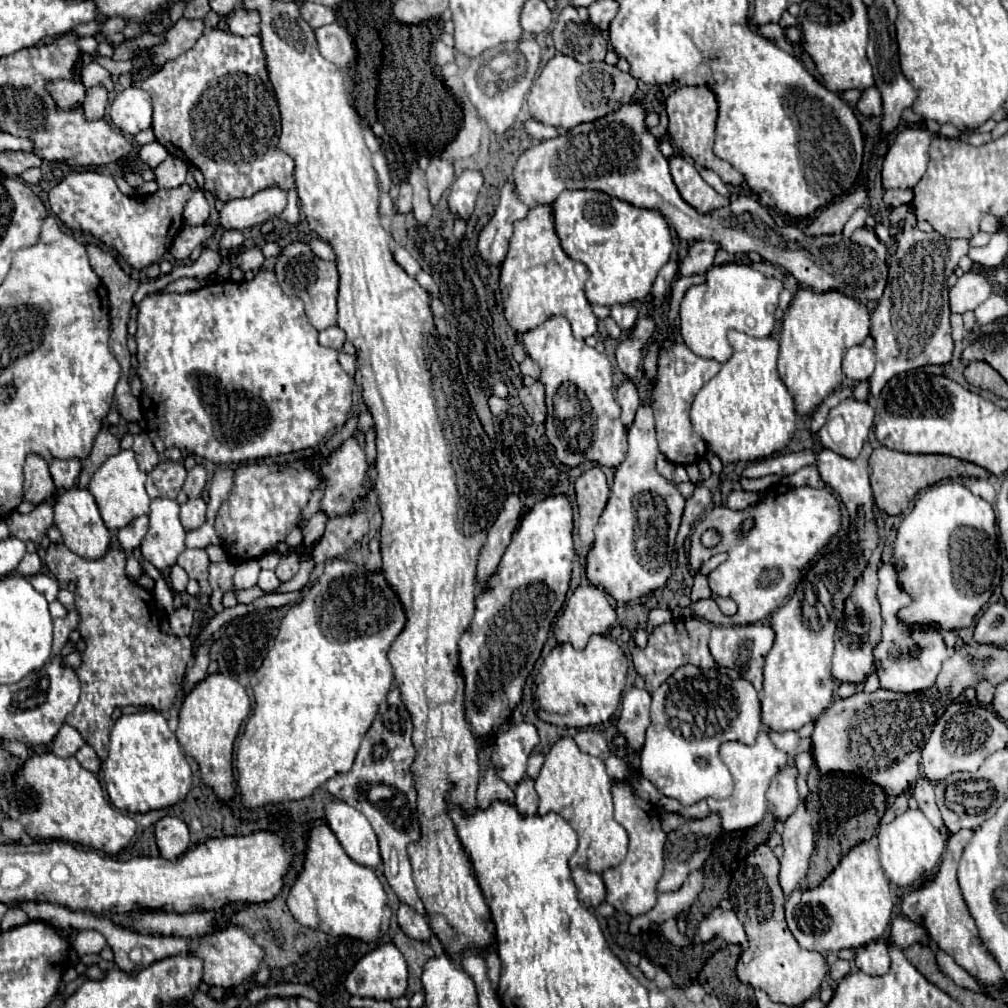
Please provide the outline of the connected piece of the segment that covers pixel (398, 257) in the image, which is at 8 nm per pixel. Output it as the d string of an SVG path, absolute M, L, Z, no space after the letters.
M395 247L393 249L393 255L395 255L395 261L409 273L409 275L417 275L419 271L421 271L421 265L419 265L419 261L417 259L413 259L403 247Z

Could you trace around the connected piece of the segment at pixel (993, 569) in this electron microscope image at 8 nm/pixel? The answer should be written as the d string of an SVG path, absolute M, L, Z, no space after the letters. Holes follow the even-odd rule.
M969 478L942 481L925 489L897 531L893 563L899 571L899 583L915 595L915 603L901 609L899 617L911 625L939 623L943 629L967 627L991 597L985 593L971 593L977 591L977 587L989 591L1001 581L1001 555L997 555L999 547L995 555L991 553L997 539L1000 539L997 535L999 523L992 505L999 493L989 489L985 499L974 495L965 486L965 479ZM987 555L989 559L993 557L993 561L985 561Z

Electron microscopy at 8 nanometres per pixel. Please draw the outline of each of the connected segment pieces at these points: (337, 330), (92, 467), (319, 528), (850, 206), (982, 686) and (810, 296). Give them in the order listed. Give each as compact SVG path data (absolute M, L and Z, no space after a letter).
M333 325L329 329L323 329L323 331L319 331L319 343L323 347L331 347L331 349L341 351L341 347L345 343L345 331L337 325Z
M103 426L95 439L91 455L83 461L83 469L81 469L81 475L79 475L79 487L87 487L89 479L99 469L99 465L107 457L115 455L117 451L120 451L118 438L110 434L107 426Z
M317 511L303 527L303 535L305 535L305 543L313 543L315 539L319 539L325 531L325 523L327 523L327 513L323 511Z
M859 187L855 193L847 195L843 201L831 203L829 207L825 207L821 211L821 215L811 225L807 225L805 235L819 237L819 235L841 233L841 229L847 223L847 219L853 215L853 211L857 207L861 207L865 203L865 199L867 199L867 191L863 187Z
M987 681L979 683L979 687L977 687L977 699L979 699L979 703L989 705L993 701L993 693L995 693L995 687L991 683L987 683Z
M799 289L793 297L781 331L781 349L777 371L785 387L795 399L795 409L799 417L813 415L821 401L833 393L843 381L841 359L845 351L853 345L863 345L869 335L869 311L865 305L855 303L855 299L845 297L837 291L819 293L813 289Z

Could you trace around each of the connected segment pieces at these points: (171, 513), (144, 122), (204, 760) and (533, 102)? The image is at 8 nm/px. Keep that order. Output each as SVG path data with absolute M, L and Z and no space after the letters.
M153 499L149 513L149 531L141 543L141 555L159 571L169 569L185 549L185 529L179 521L179 503L175 499Z
M129 87L113 99L109 119L121 133L135 135L151 127L151 115L151 97L139 87Z
M223 673L207 675L185 695L181 703L179 725L175 731L177 741L183 751L199 763L203 783L209 785L219 799L229 799L233 795L233 741L249 713L251 703L245 687L231 675Z
M555 53L535 79L527 105L535 121L553 125L557 129L573 129L619 109L623 103L629 103L633 99L633 87L637 91L637 79L633 79L631 73L619 71L617 65L597 61L579 63L569 55Z

